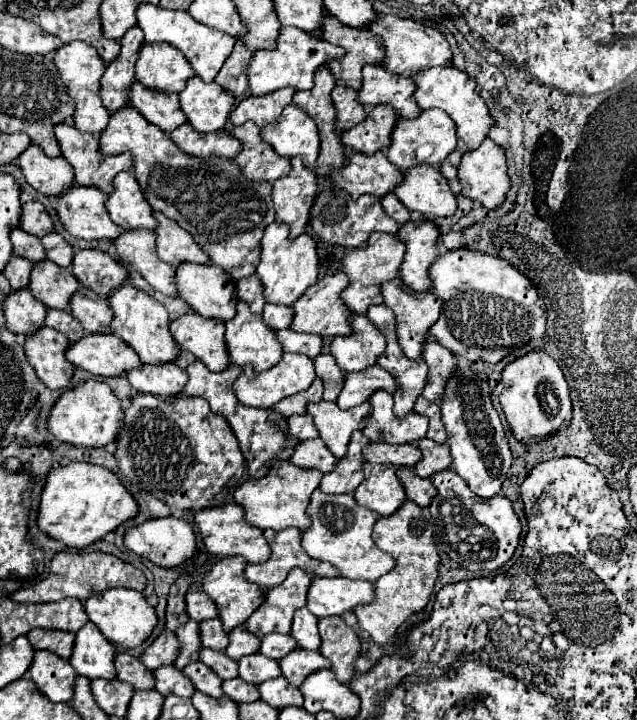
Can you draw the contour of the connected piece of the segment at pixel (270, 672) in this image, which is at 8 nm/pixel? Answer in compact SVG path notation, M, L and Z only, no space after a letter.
M257 653L257 655L249 655L249 657L243 657L239 661L239 677L247 683L253 683L253 685L259 685L261 681L267 681L267 679L275 679L275 677L281 677L281 667L277 661Z

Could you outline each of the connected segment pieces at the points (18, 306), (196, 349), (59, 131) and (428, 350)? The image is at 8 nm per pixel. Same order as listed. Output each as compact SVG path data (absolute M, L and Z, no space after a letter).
M19 289L17 293L11 293L3 303L7 329L13 333L35 333L45 323L47 307L37 301L29 289Z
M187 313L169 325L171 335L179 343L183 351L193 353L199 361L203 361L211 371L219 373L231 365L229 357L225 357L225 323L221 319L205 319L197 313Z
M67 123L57 125L55 127L55 137L61 145L63 157L71 163L71 167L75 171L75 183L77 185L95 185L109 195L113 191L113 177L121 171L131 171L133 169L133 155L131 153L121 153L121 155L111 155L111 157L105 155L103 157L99 153L99 137L89 135L89 133L81 133L73 125L67 125Z
M427 341L423 359L429 365L429 381L423 389L423 397L429 401L441 401L445 385L449 383L449 377L453 377L455 373L457 357L437 341Z

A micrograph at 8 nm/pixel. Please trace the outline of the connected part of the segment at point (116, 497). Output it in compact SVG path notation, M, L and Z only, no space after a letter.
M67 463L55 465L47 477L47 485L41 493L39 527L53 539L63 541L69 547L89 547L103 535L115 531L121 523L135 519L139 505L125 485L105 467L91 463Z

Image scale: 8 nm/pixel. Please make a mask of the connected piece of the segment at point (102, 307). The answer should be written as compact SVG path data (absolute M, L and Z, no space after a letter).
M79 289L69 303L69 311L85 327L85 333L111 333L109 325L113 321L113 311L109 309L107 299L101 299L93 291Z

